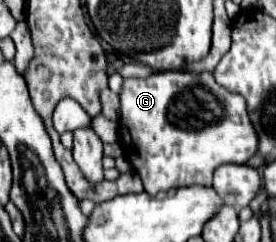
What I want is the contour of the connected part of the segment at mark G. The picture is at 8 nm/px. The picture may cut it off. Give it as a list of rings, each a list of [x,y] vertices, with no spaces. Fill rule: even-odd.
[[[166,71],[152,73],[144,79],[130,77],[124,79],[120,103],[120,135],[124,141],[124,153],[140,175],[144,191],[150,195],[168,191],[172,187],[212,187],[212,173],[216,167],[220,167],[222,163],[248,163],[248,159],[258,153],[258,135],[246,113],[246,101],[238,93],[226,91],[224,87],[218,89],[212,73]]]

